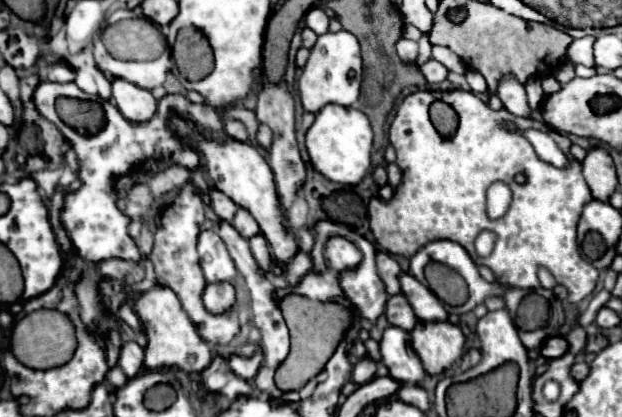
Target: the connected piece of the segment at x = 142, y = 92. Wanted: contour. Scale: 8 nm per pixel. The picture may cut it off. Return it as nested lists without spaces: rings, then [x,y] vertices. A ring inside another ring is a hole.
[[[113,79],[113,103],[119,107],[125,119],[129,121],[147,121],[153,117],[157,109],[157,99],[151,95],[151,91],[131,85],[123,79]]]

